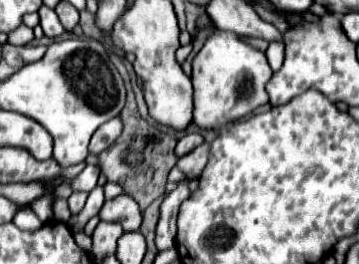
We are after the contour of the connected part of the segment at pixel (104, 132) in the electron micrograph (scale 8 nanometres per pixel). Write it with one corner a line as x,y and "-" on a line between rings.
120,115
114,117
112,121
106,121
106,123
92,135
92,141
90,141
90,147
88,147
90,153
92,153
92,155
98,155
98,153
106,151
106,149
120,137
122,127
124,127
124,123
122,123
122,117
120,117

